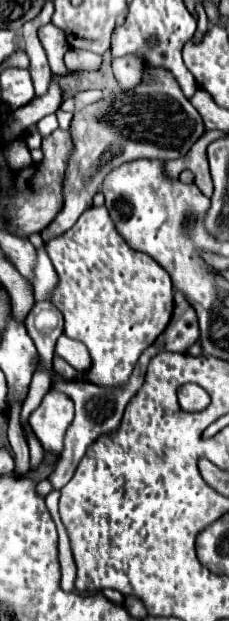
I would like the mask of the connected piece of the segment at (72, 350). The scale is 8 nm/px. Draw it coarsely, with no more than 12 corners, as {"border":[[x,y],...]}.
{"border":[[70,337],[58,339],[56,355],[80,373],[92,365],[86,345]]}

